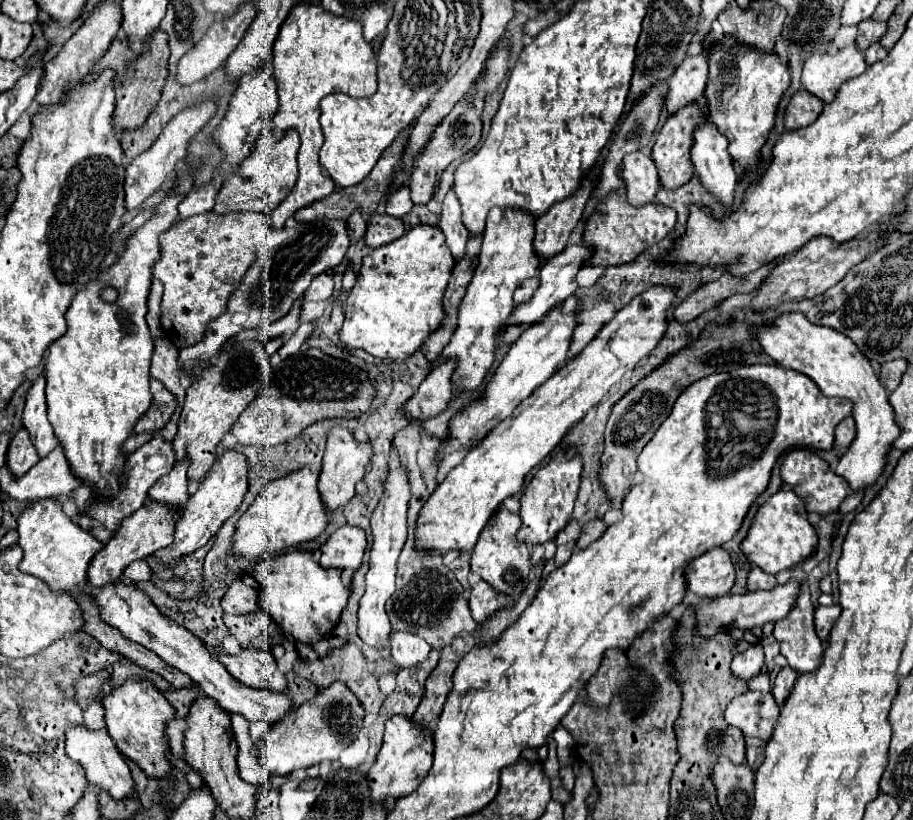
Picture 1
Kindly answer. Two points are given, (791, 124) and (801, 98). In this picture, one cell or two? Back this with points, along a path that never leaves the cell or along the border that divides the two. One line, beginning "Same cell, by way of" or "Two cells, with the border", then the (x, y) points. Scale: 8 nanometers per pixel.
Same cell, by way of (791, 120)

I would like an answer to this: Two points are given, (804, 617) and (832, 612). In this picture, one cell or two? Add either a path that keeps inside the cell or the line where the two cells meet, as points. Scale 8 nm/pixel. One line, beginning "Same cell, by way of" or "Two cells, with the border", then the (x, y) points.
Two cells, with the border (815, 608), (815, 631), (818, 635), (818, 638), (823, 643), (825, 643)

